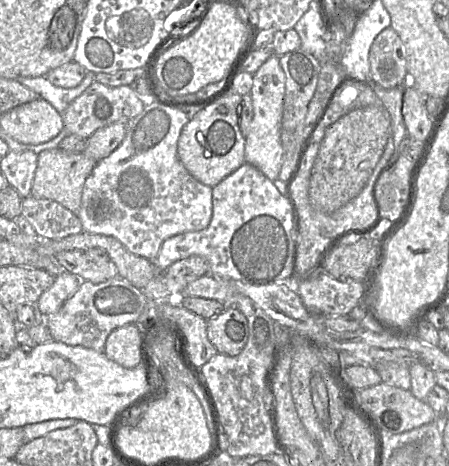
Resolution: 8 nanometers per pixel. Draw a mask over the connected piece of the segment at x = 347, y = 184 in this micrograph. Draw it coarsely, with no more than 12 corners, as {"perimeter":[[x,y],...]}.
{"perimeter":[[383,106],[326,130],[309,185],[316,209],[358,195],[384,151]]}

